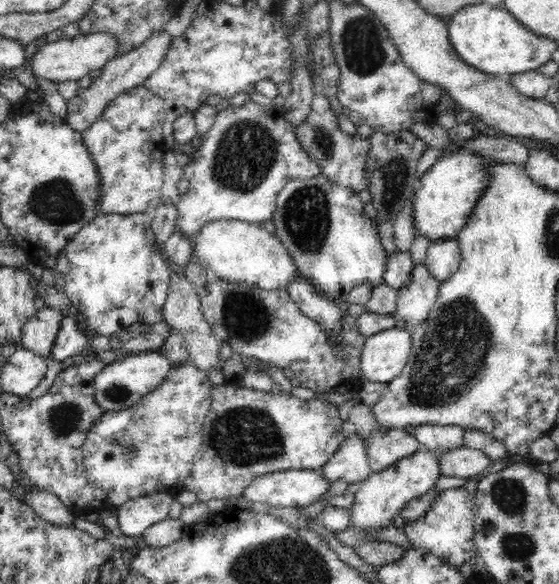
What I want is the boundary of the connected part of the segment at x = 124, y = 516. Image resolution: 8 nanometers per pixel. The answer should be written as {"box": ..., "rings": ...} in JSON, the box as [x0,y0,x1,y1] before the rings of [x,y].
{"box":[117,493,175,537],"rings":[[[152,493],[133,498],[117,507],[118,527],[126,536],[140,537],[155,522],[168,517],[170,504],[175,500],[171,493]]]}

